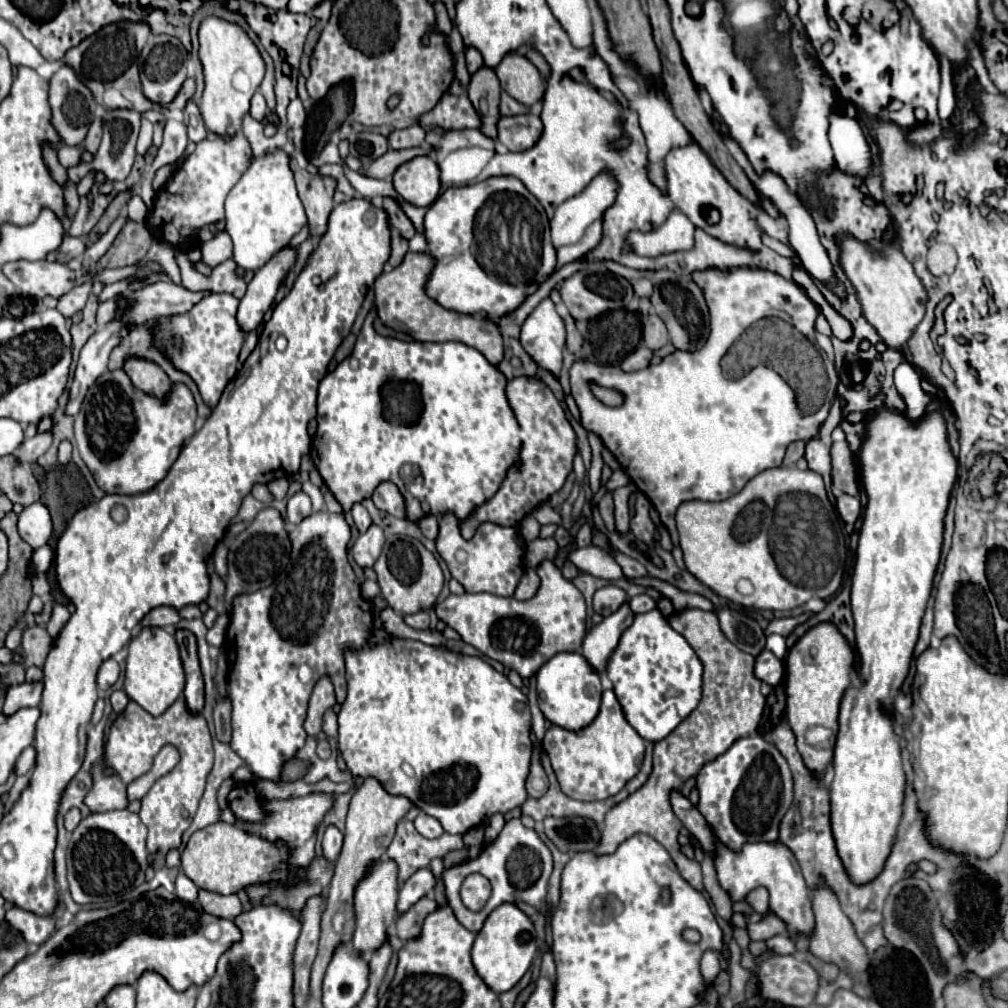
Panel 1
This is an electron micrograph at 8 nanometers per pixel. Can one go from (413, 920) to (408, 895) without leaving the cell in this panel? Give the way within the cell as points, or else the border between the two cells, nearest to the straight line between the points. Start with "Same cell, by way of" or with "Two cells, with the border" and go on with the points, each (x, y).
Two cells, with the border (396, 917), (405, 915), (405, 912), (408, 912), (409, 908), (412, 908), (422, 897), (429, 895)

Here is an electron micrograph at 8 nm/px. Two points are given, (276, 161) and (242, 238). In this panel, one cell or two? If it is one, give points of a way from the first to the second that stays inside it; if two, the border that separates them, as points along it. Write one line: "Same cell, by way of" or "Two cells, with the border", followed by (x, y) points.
Same cell, by way of (266, 170), (240, 236)

